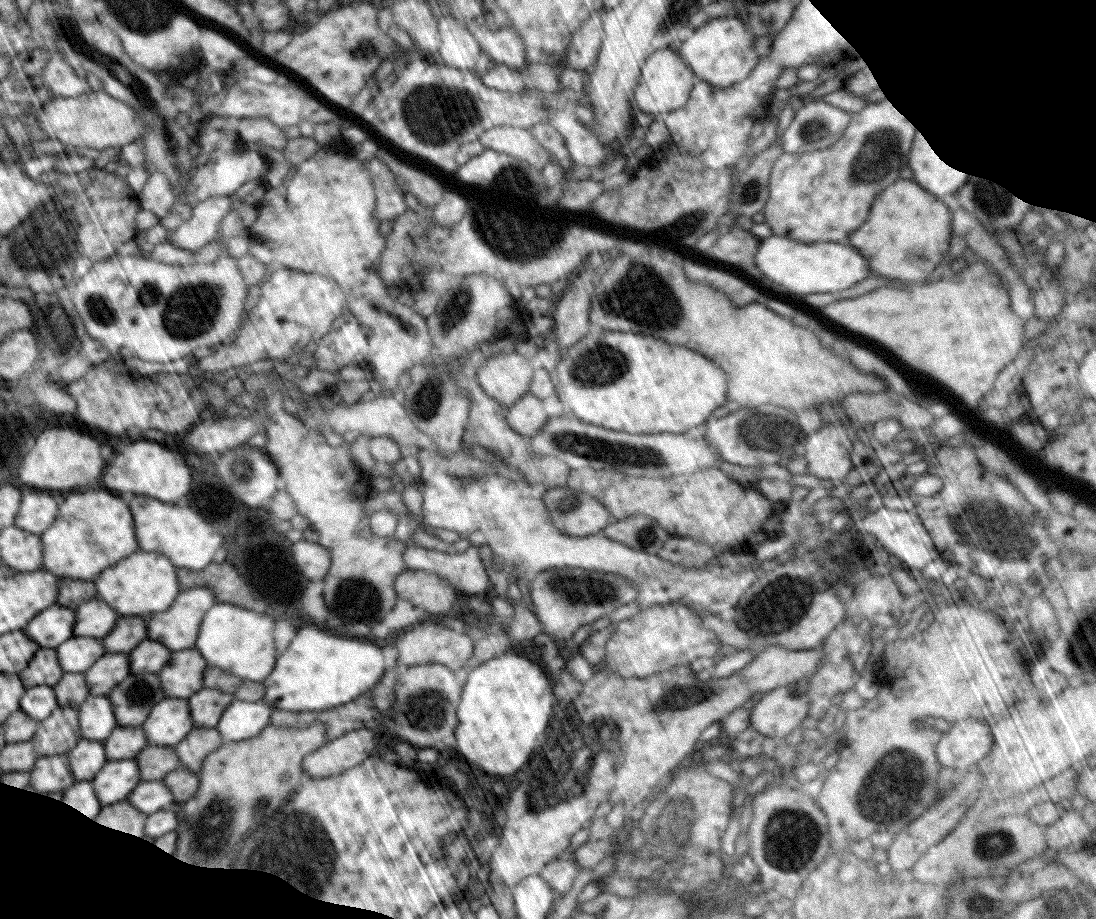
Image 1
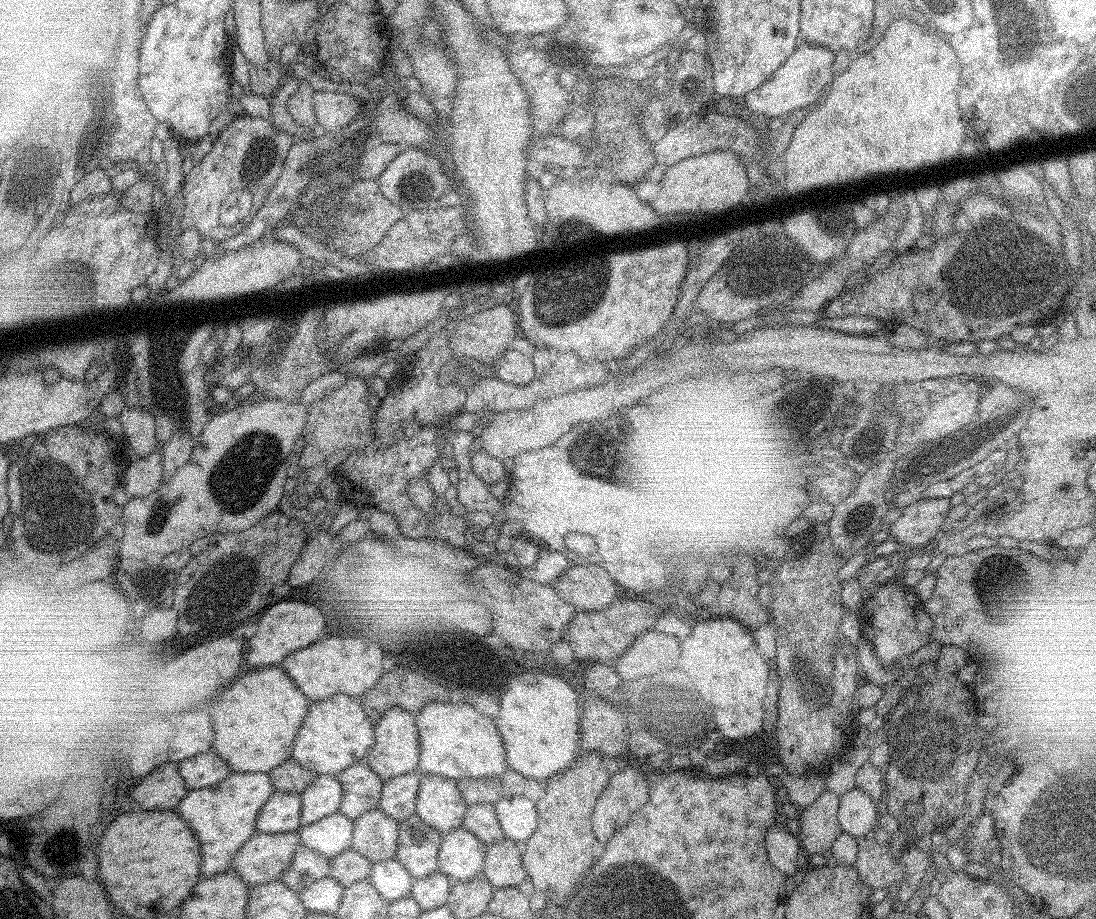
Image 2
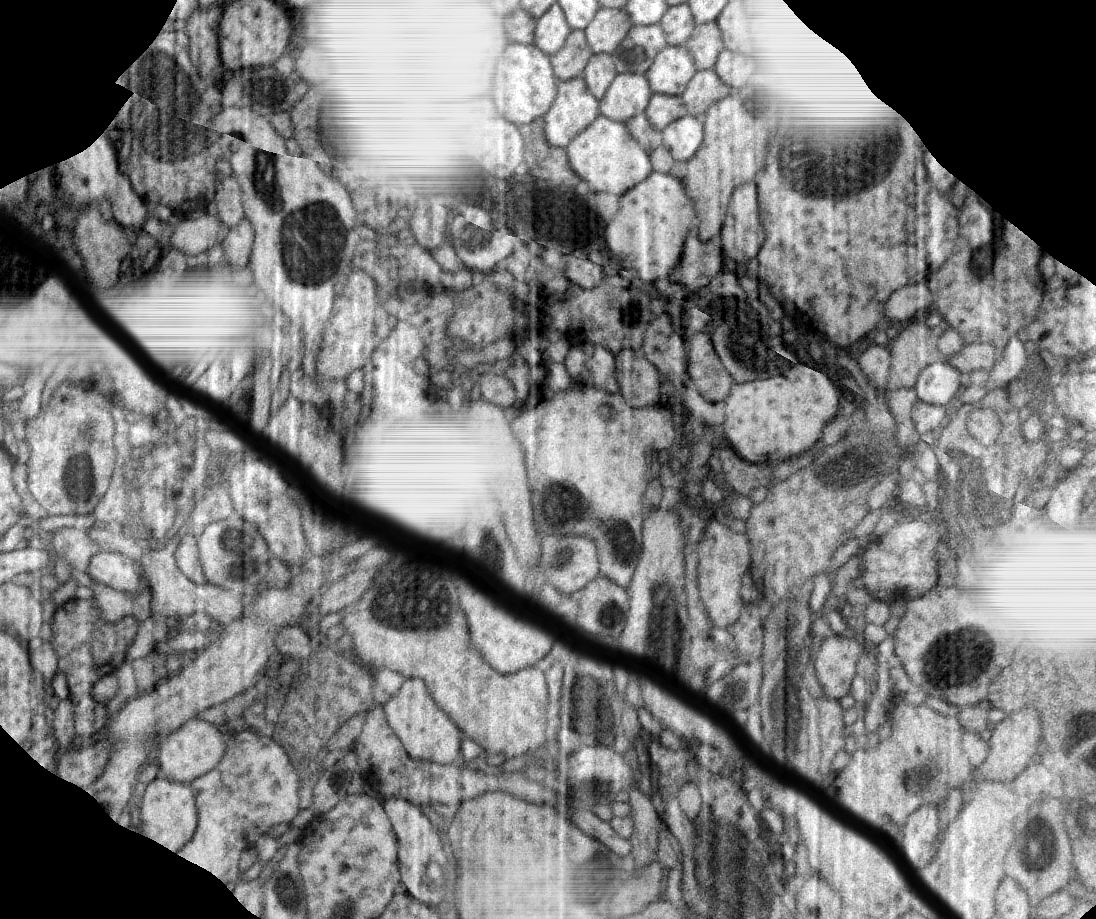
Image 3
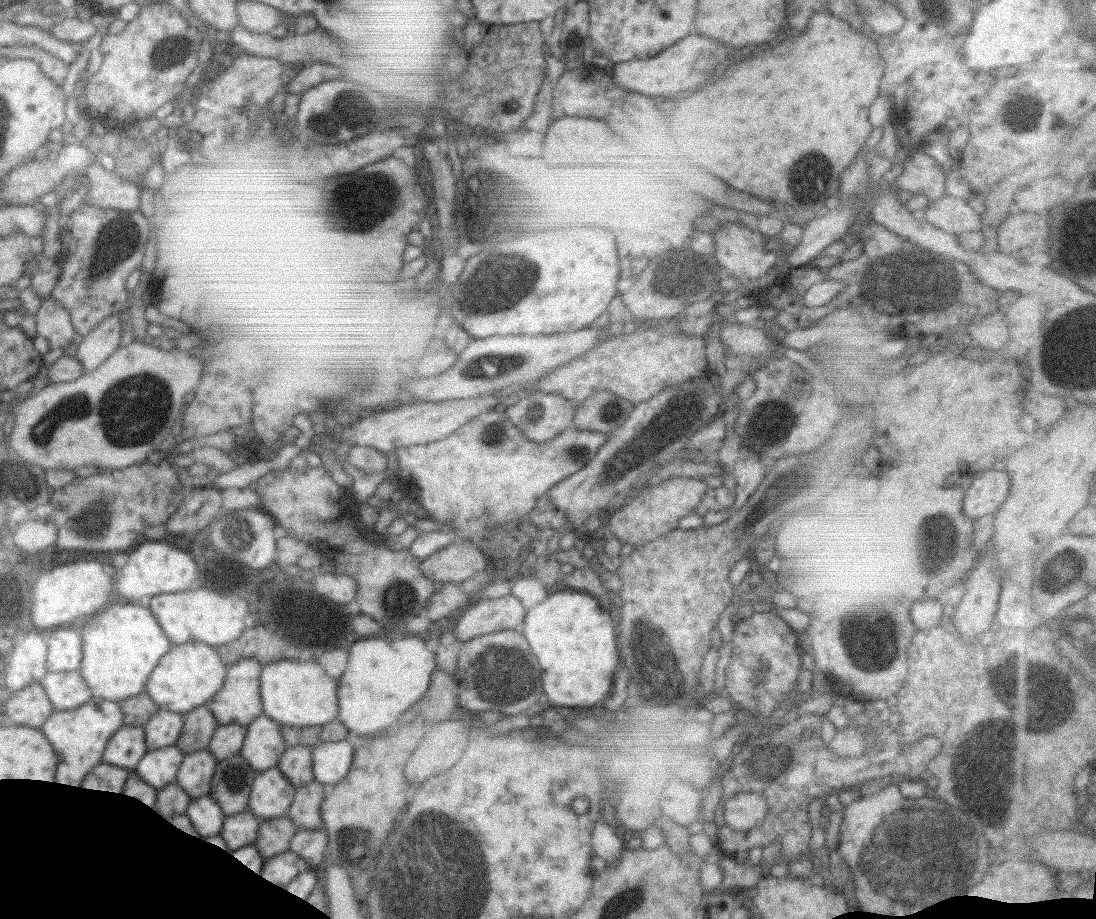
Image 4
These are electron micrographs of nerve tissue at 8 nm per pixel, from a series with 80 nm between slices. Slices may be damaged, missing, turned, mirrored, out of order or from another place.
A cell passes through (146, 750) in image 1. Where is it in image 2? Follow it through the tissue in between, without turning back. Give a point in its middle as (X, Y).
(466, 900)

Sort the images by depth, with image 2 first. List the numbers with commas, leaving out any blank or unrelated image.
2, 3, 4, 1

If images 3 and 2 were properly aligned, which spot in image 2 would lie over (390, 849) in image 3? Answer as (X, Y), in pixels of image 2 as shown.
(770, 66)

